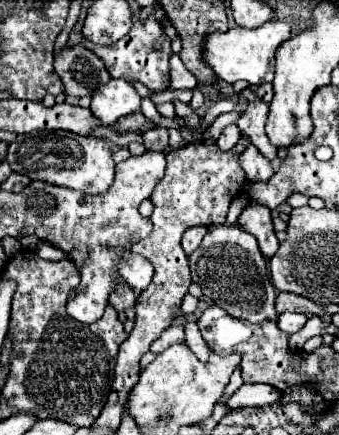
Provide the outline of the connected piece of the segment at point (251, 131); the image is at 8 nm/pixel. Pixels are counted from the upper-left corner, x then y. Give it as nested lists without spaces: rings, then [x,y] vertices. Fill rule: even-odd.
[[[247,90],[247,96],[249,96],[249,106],[247,110],[241,114],[241,118],[237,120],[237,126],[241,128],[241,132],[245,136],[251,138],[251,144],[257,146],[257,150],[273,160],[277,156],[277,148],[269,142],[267,138],[267,132],[265,132],[265,124],[267,124],[267,112],[269,112],[269,106],[265,102],[261,102],[251,90]]]

